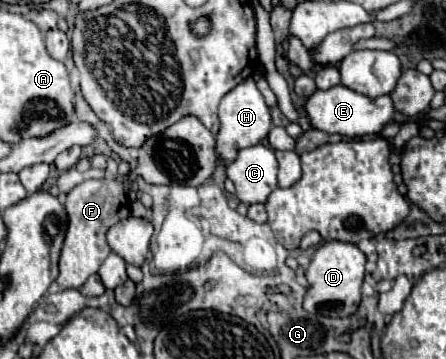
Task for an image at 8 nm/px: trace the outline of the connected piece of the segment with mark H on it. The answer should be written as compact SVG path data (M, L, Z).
M248 77L244 83L236 85L228 95L224 95L218 107L218 115L220 115L220 131L216 135L216 155L224 165L230 165L236 159L240 149L258 145L262 139L266 139L272 127L270 109L262 93L256 89L256 83L252 77Z

